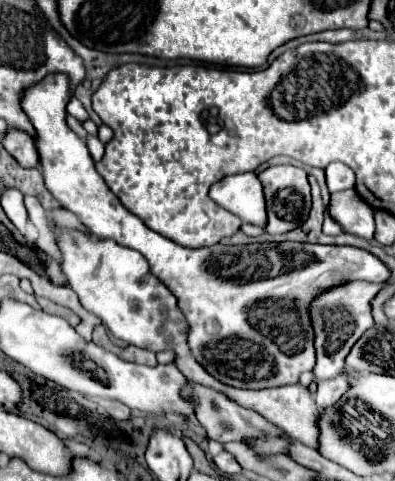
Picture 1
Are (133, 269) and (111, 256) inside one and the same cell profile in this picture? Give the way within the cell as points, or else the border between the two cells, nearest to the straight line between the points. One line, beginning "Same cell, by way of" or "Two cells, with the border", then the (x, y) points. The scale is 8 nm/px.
Same cell, by way of (121, 266)

